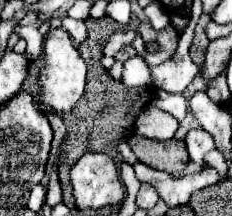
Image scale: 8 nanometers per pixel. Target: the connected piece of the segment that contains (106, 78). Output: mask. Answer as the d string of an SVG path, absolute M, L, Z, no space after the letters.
M99 17L99 19L85 19L87 25L87 41L83 41L81 45L77 45L77 49L81 51L81 57L87 63L87 85L85 85L85 93L79 99L77 107L73 109L73 113L61 115L65 125L67 125L67 135L65 141L61 145L61 165L59 165L59 179L65 185L69 179L69 169L75 165L75 161L79 157L83 157L85 153L107 153L111 155L117 163L121 161L121 155L117 151L117 141L121 139L121 135L131 133L133 131L133 123L137 119L137 115L141 113L141 109L149 103L151 93L145 93L141 89L125 89L123 91L123 83L115 81L109 71L101 65L101 57L103 57L103 47L109 41L109 37L121 29L121 25L117 21L113 21L111 17Z

